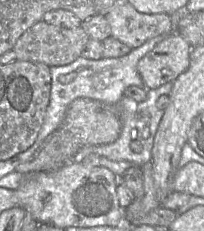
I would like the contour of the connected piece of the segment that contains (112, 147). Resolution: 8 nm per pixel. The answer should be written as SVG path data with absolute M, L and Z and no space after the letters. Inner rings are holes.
M169 82L155 89L148 89L145 100L141 102L123 96L116 104L122 122L122 130L119 137L109 144L83 146L73 157L73 161L82 162L88 155L96 154L113 161L128 161L134 164L133 166L143 166L149 162L151 160L154 136L163 116L163 110L156 108L156 102L160 96L169 95L172 86L173 83ZM144 127L149 127L149 136L145 139L141 137L141 131Z

